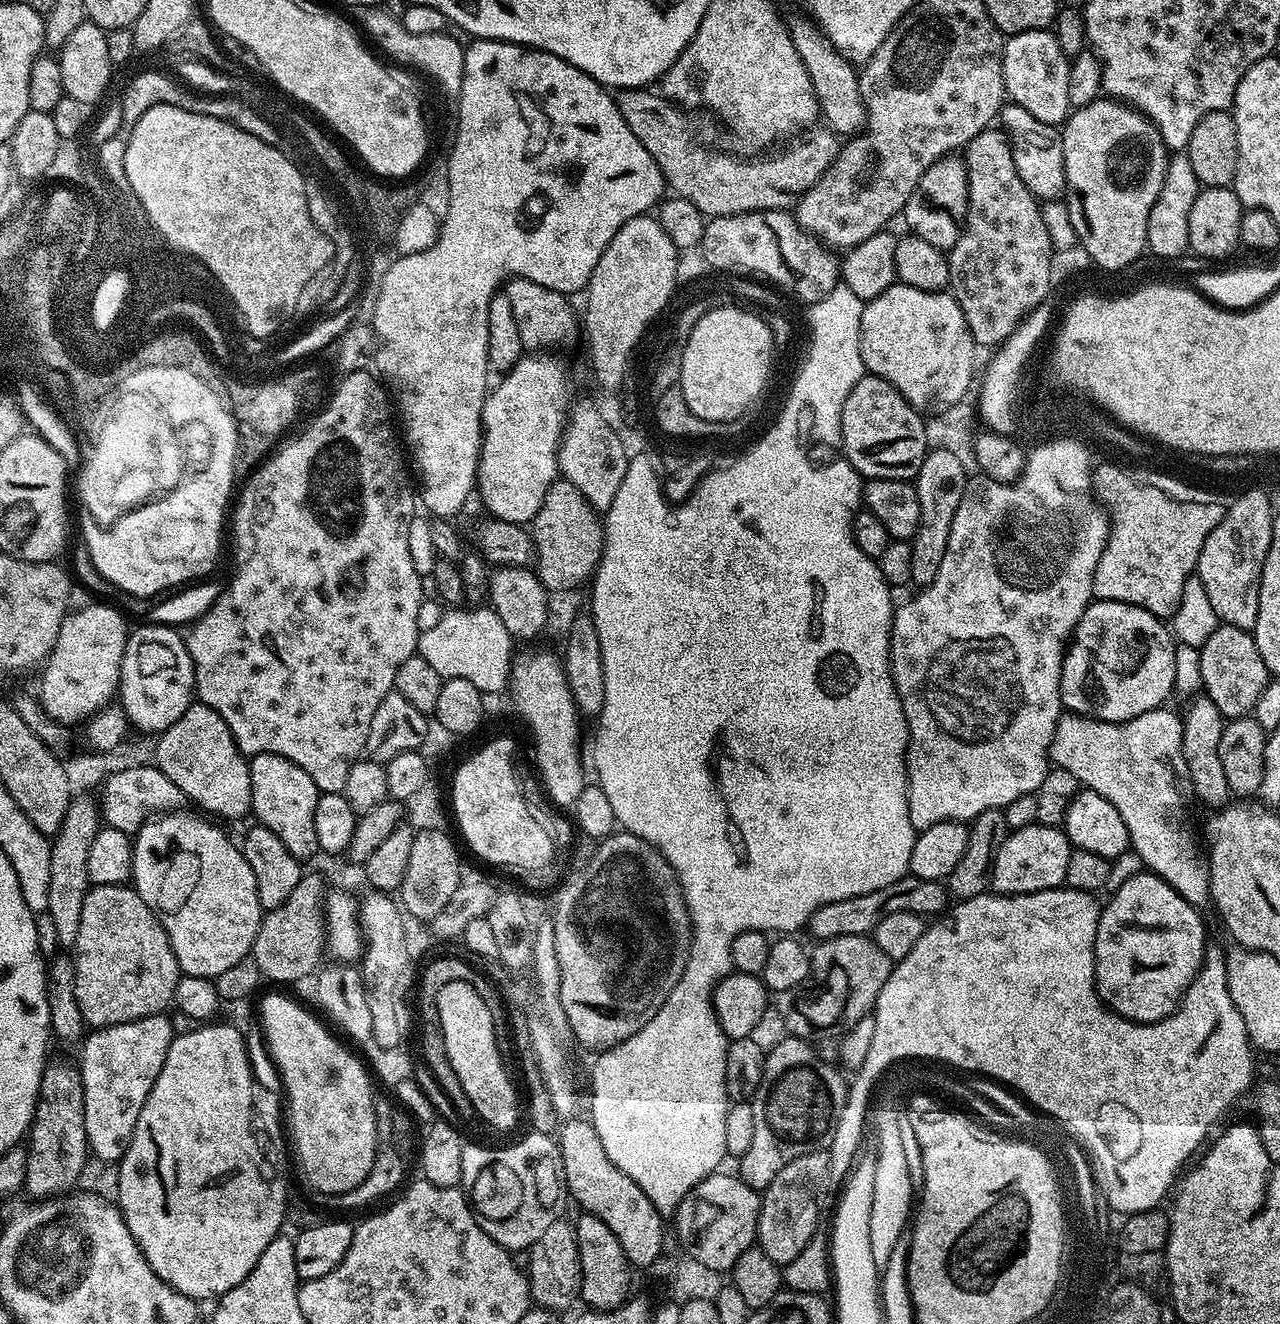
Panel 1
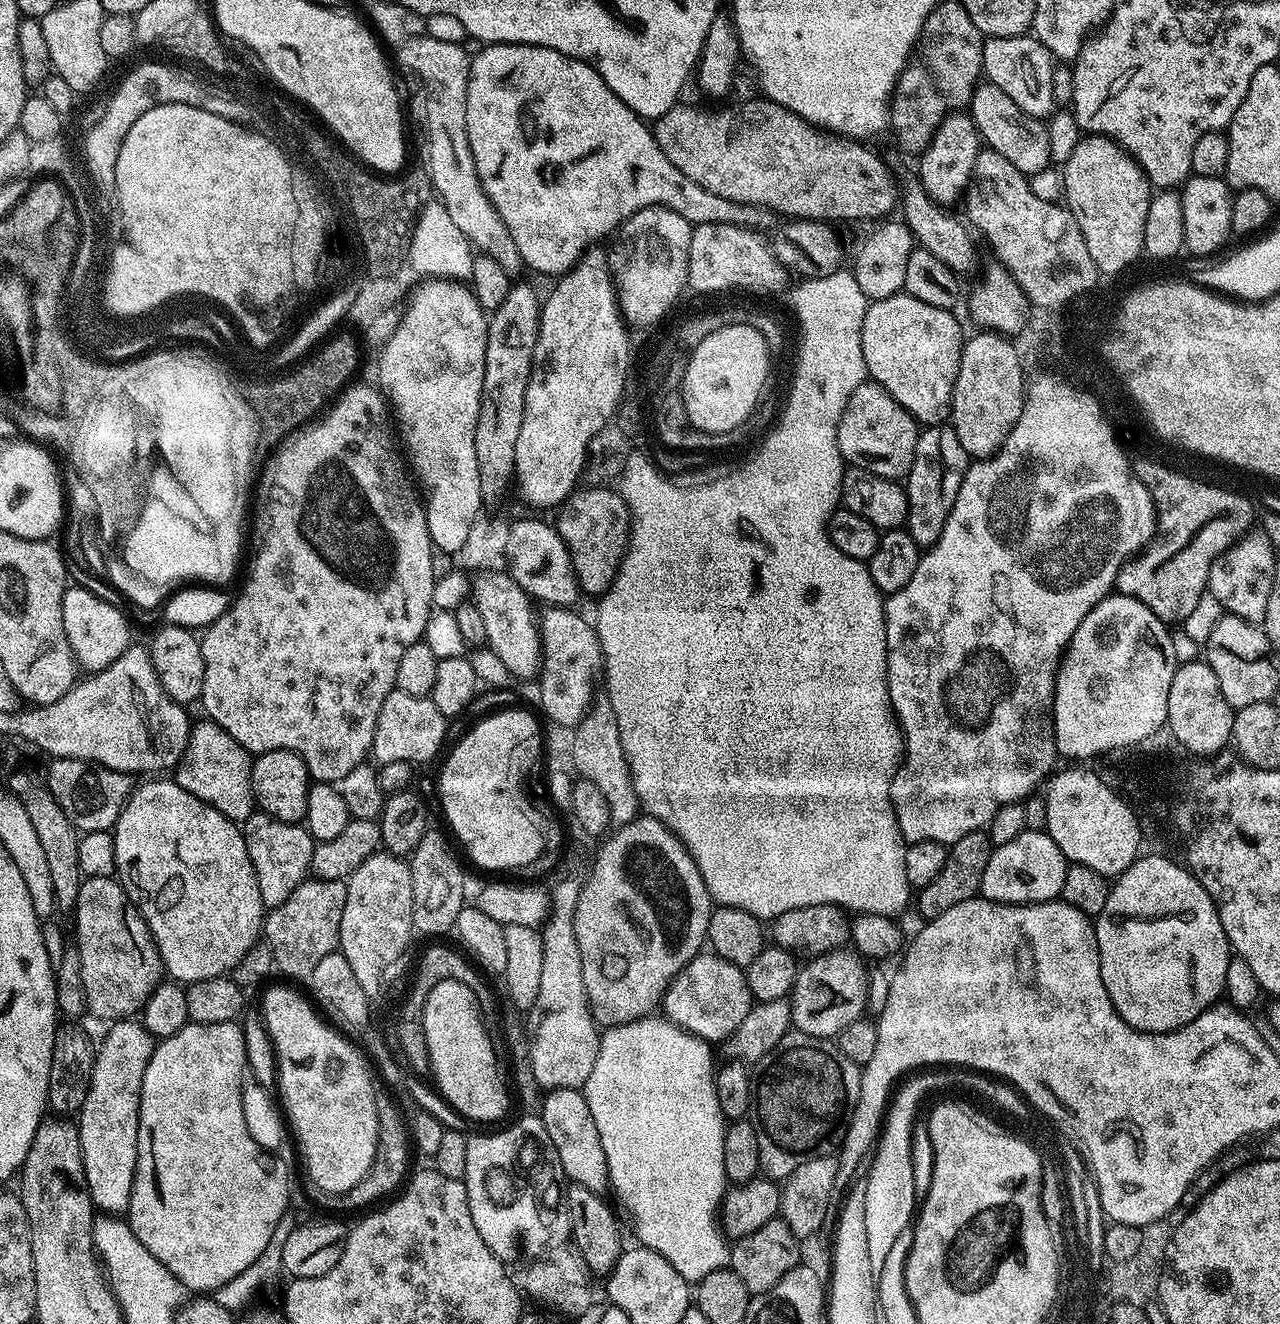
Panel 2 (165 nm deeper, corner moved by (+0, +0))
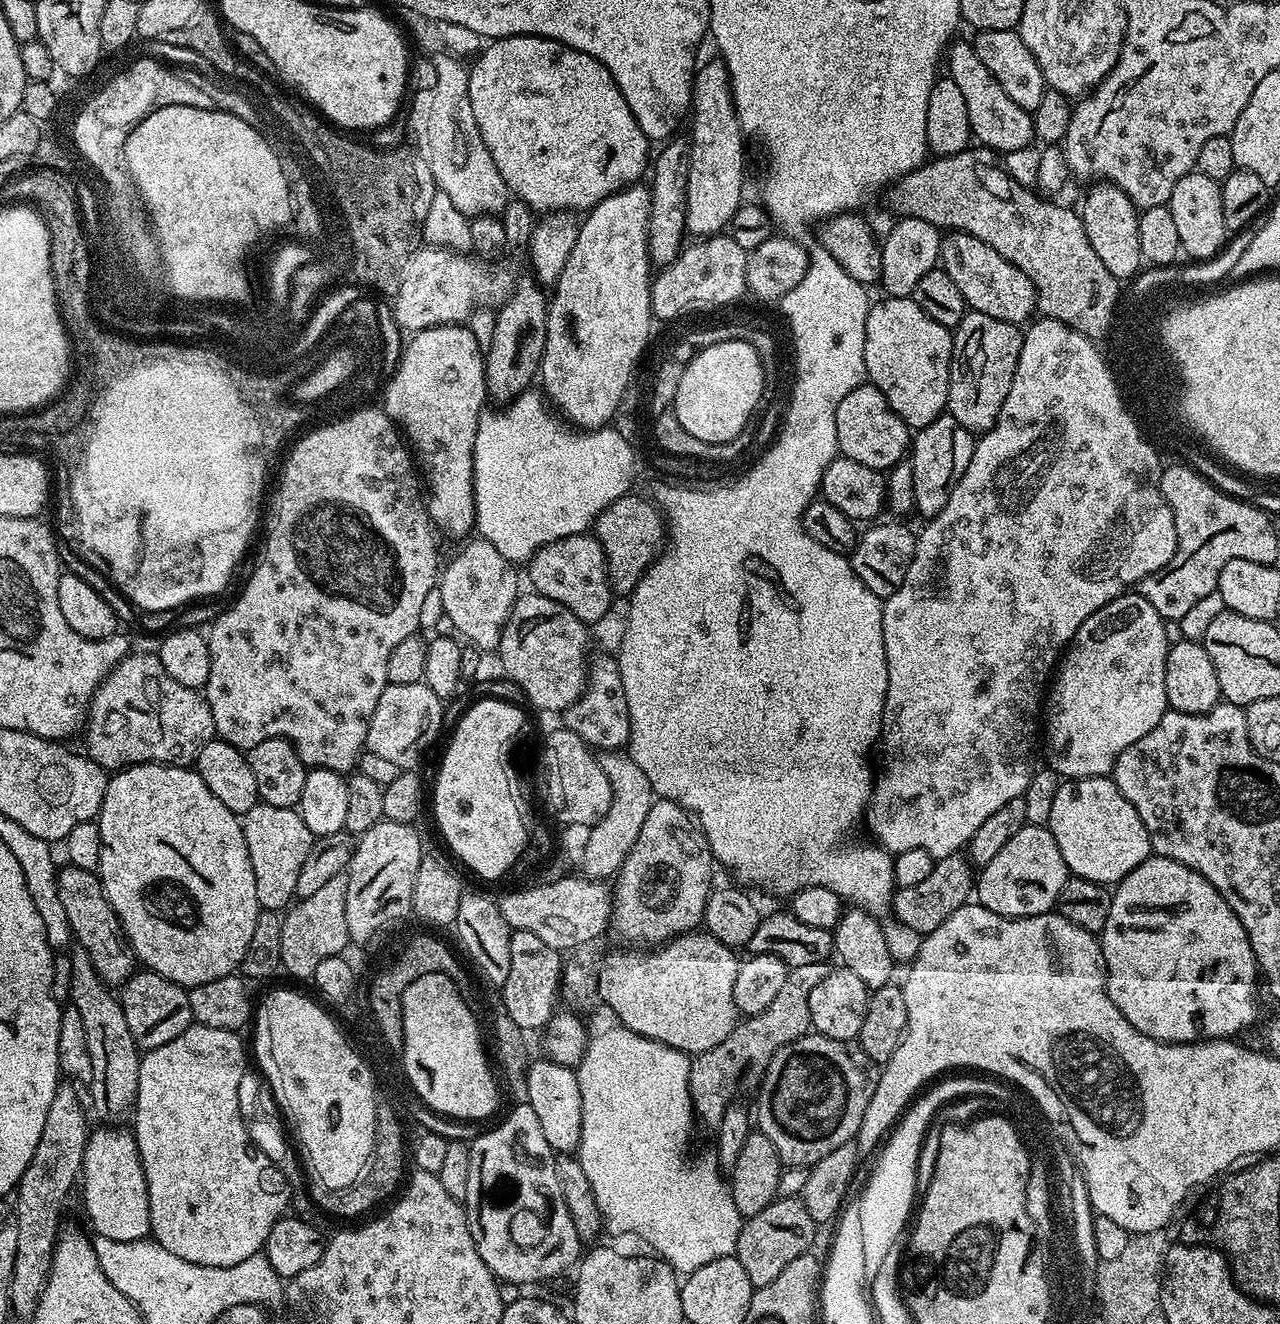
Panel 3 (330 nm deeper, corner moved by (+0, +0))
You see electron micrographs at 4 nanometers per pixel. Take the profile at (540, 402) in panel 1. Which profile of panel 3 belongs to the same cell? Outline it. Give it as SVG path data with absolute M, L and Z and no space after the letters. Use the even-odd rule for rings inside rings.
M637 182L629 187L623 188L620 192L610 194L602 202L598 202L581 219L578 224L578 238L570 250L570 258L562 270L562 274L556 279L556 283L550 292L548 301L548 325L546 326L546 346L540 359L539 379L544 379L542 392L550 401L551 407L569 425L580 430L591 430L593 428L603 428L609 423L619 410L622 402L623 392L627 390L631 382L634 362L639 360L636 355L642 354L642 345L645 334L650 332L651 322L647 312L648 301L650 300L650 257L648 254L648 219L650 218L650 206L652 205L652 194L647 187L643 188L643 183Z

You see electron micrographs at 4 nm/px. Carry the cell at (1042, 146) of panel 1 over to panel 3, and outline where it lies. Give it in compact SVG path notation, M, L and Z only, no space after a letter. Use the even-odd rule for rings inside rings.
M967 39L958 40L946 52L947 75L954 82L958 82L959 88L962 89L966 101L966 114L970 114L973 137L983 147L990 148L997 154L1007 154L1029 147L1036 140L1033 113L1022 110L1022 106L1011 100L1006 90L1002 90L1002 86L994 82L994 74L986 70L982 58L978 58L978 54Z

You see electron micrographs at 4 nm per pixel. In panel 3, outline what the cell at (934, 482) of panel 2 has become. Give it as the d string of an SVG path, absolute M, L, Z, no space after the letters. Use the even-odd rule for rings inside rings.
M947 414L939 416L911 437L910 463L914 474L914 502L917 513L921 512L924 518L931 518L938 515L946 502L950 502L950 494L954 494L958 478L966 474L966 466L970 466L970 458L975 449L973 433L968 432L954 417Z

